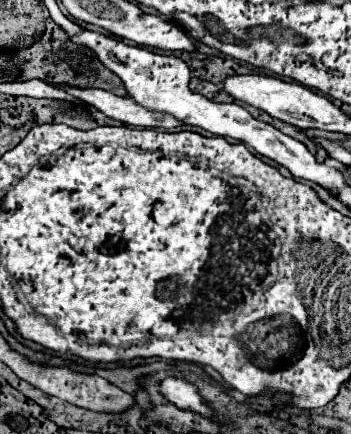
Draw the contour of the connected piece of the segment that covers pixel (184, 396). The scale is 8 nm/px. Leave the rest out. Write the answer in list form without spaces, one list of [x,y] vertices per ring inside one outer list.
[[[168,377],[160,391],[164,393],[164,397],[174,403],[176,407],[180,409],[188,409],[188,411],[196,411],[196,413],[202,413],[202,415],[212,415],[212,411],[202,403],[196,387],[192,383],[186,383],[184,379],[174,379],[174,377]]]

